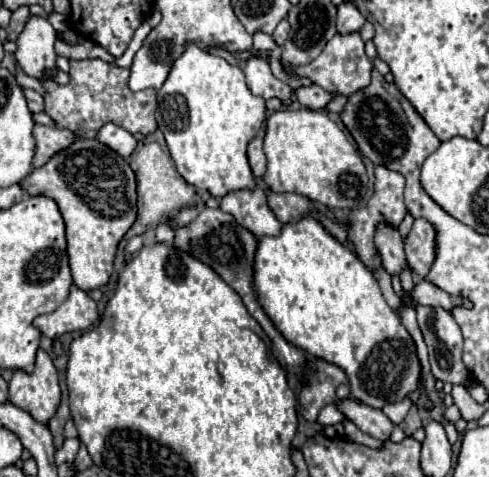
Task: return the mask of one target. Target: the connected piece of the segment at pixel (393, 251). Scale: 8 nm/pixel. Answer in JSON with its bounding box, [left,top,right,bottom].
[375,224,407,276]

